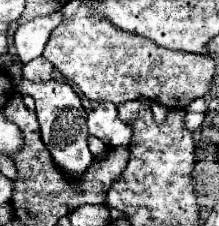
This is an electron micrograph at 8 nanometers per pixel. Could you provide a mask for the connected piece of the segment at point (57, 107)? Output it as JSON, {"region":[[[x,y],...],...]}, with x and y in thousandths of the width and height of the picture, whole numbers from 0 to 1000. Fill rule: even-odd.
{"region":[[[100,345],[82,363],[82,407],[100,425],[146,425],[164,442],[164,513],[183,540],[192,628],[228,664],[247,717],[274,735],[283,761],[311,779],[365,779],[420,717],[420,673],[402,664],[402,504],[374,469],[365,425],[347,398],[292,354],[219,354],[219,363],[137,363]]]}

